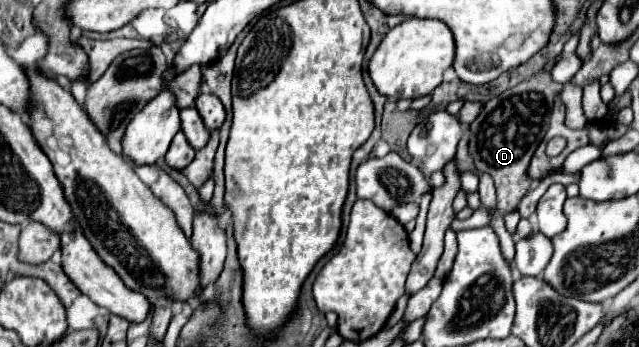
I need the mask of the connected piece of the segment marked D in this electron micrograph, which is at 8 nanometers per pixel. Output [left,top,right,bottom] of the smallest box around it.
[470,71,562,213]

